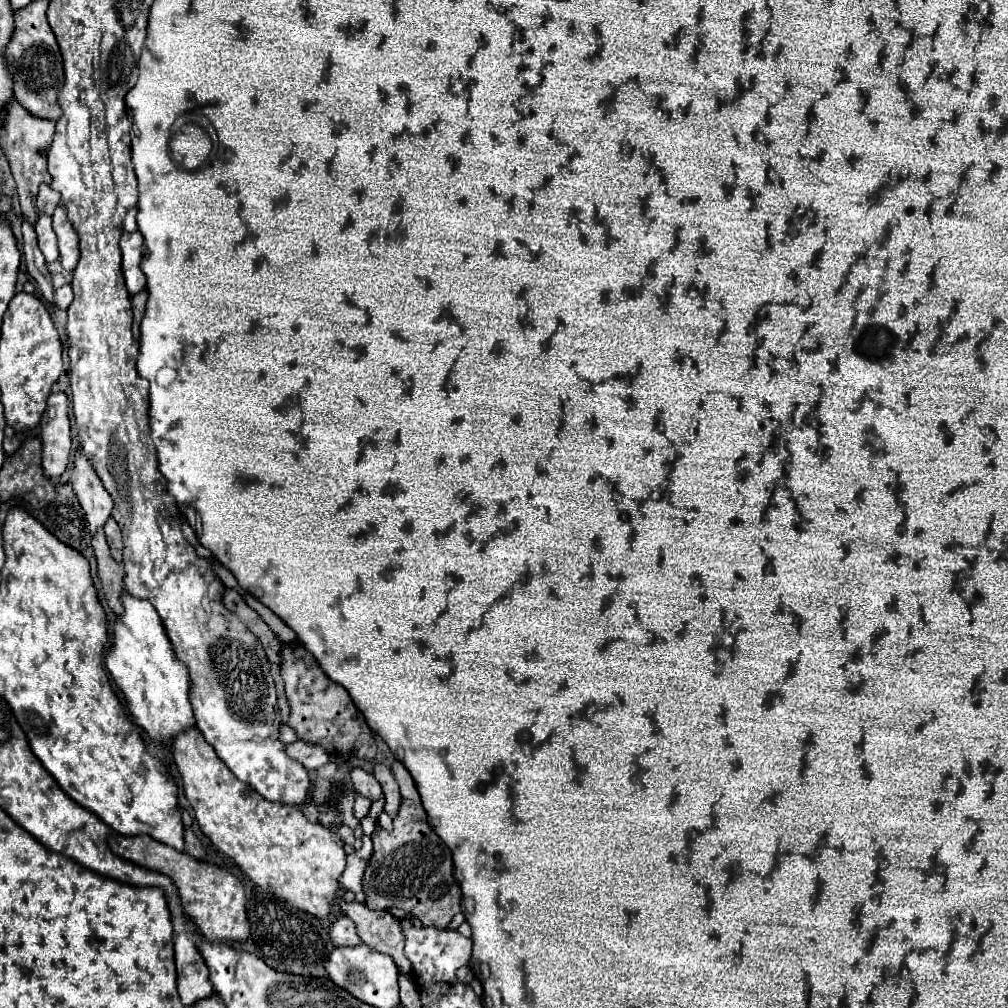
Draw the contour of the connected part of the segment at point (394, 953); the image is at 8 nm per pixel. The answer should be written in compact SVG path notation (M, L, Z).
M347 894L343 898L341 910L357 924L357 934L367 946L389 954L395 964L405 974L409 974L409 978L413 978L413 966L403 952L405 936L399 918L391 916L389 912L369 910L365 904L359 904L353 894Z

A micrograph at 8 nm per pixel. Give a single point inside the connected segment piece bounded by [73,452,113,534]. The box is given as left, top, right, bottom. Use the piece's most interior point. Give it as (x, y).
(96, 502)

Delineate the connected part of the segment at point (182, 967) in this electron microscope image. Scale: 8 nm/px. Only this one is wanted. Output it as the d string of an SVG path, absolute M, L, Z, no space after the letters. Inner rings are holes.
M183 932L175 936L175 964L177 964L177 990L185 1006L211 994L209 970L193 944L193 940Z

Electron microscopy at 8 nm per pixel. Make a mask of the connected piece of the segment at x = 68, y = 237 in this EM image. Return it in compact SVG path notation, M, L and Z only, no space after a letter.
M61 206L55 208L53 214L53 230L59 238L59 252L61 252L61 264L67 272L73 272L79 260L79 238L73 226L67 220L67 214Z

